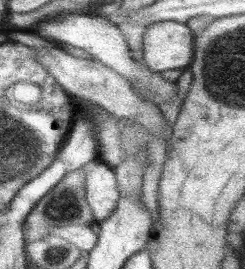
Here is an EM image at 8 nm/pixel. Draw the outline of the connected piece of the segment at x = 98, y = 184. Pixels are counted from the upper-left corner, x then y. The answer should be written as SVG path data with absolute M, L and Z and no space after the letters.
M103 162L87 167L84 194L95 222L103 221L113 211L120 196L111 167Z

